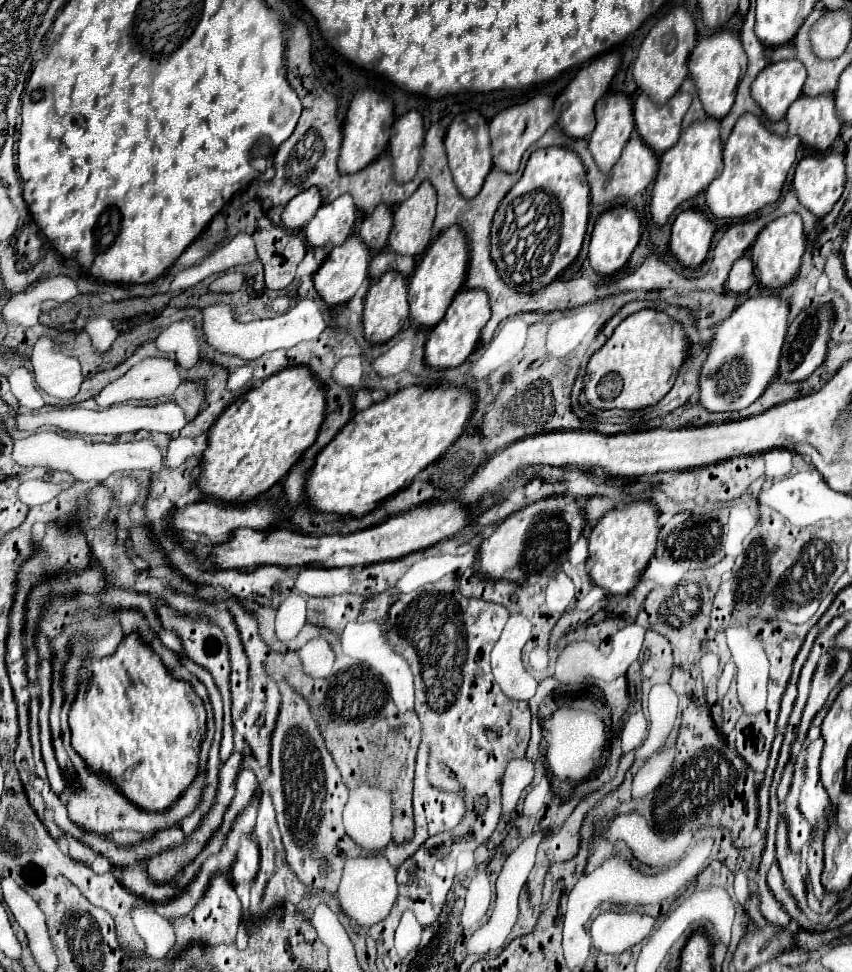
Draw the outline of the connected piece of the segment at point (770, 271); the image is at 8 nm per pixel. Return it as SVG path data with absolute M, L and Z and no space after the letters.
M784 214L784 216L776 218L774 222L770 222L766 228L762 228L756 242L750 248L752 262L756 266L760 284L764 284L772 290L790 284L798 274L804 246L806 246L806 236L802 230L802 218L798 214Z

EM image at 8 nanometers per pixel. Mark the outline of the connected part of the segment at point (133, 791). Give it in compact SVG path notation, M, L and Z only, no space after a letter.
M136 632L126 634L112 656L84 660L68 724L72 732L72 748L84 758L90 770L112 778L122 794L142 810L166 810L166 806L190 786L198 772L198 752L206 734L204 704L190 684L172 676L158 654L154 654Z

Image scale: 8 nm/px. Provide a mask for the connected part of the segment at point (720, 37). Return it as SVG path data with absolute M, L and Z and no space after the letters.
M720 30L712 36L698 40L696 48L688 58L688 70L692 80L696 82L700 102L708 116L720 120L730 112L736 98L736 88L740 84L740 74L744 74L744 60L746 60L744 48L740 44L740 38L732 30Z

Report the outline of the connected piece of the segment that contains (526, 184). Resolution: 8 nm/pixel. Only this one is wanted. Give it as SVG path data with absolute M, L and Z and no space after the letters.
M550 146L532 152L522 178L500 202L492 222L492 260L502 280L520 292L536 292L550 284L582 248L588 204L586 170L572 148Z

